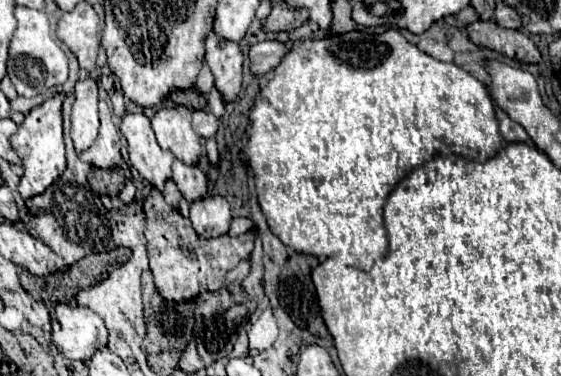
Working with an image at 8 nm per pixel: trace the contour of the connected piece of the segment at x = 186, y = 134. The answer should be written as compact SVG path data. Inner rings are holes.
M163 107L151 117L153 131L163 149L169 149L177 159L195 165L201 153L201 143L191 127L191 119L183 109Z

